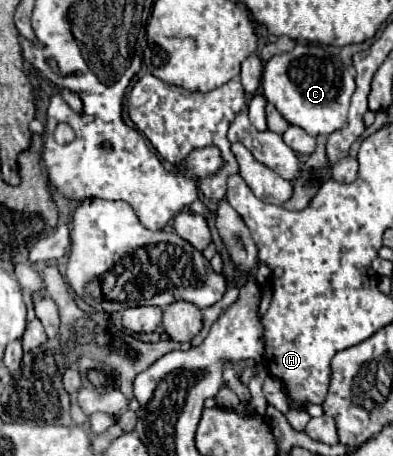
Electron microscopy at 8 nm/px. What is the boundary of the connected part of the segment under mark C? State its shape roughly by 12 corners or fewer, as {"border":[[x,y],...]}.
{"border":[[321,45],[265,63],[265,99],[309,135],[347,127],[355,75]]}

